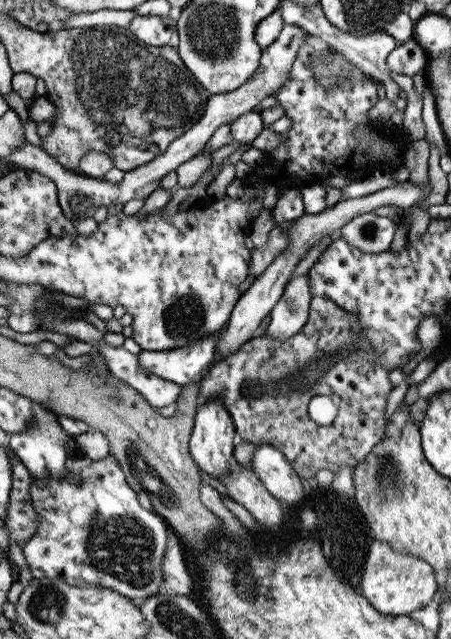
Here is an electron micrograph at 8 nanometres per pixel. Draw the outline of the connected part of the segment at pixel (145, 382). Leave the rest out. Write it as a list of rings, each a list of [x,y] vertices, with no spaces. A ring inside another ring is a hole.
[[[104,342],[99,352],[104,356],[111,374],[136,389],[148,404],[163,407],[178,399],[181,386],[142,369],[138,363],[138,353],[134,354],[120,346],[109,346]]]

